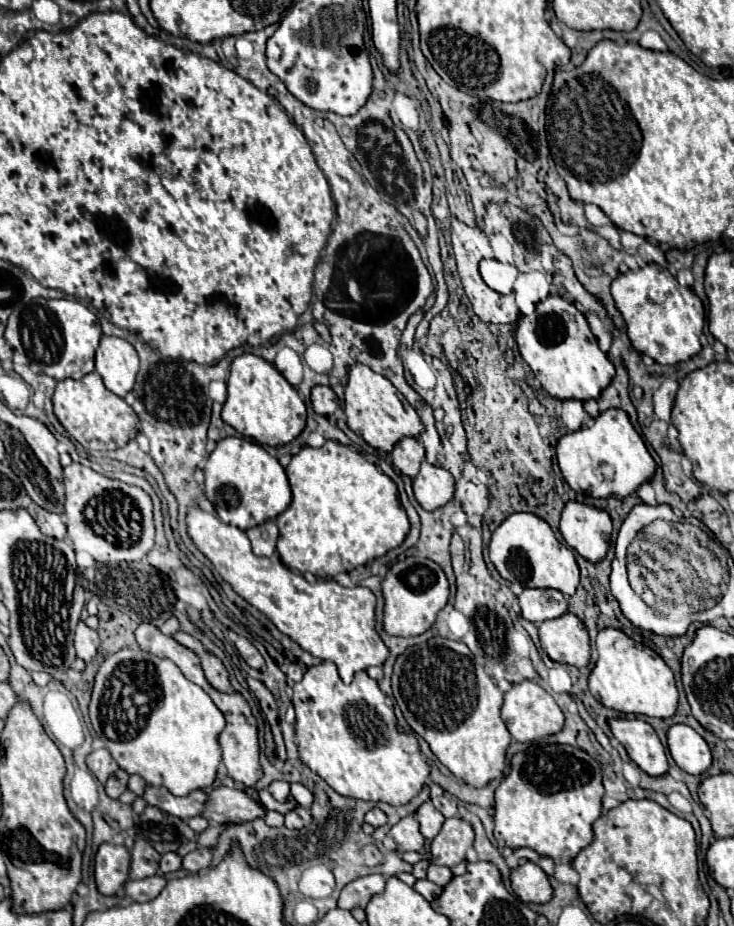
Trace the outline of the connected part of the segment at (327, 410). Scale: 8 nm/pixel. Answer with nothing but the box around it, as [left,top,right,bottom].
[311,385,341,415]

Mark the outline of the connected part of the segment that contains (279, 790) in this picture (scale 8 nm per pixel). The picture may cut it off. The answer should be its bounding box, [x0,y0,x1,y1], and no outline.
[269,781,289,803]

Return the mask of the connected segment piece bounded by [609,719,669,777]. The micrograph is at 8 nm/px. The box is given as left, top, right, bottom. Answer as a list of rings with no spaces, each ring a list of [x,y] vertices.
[[[611,719],[609,723],[615,739],[625,747],[631,761],[647,775],[663,777],[669,773],[665,749],[649,723],[641,719]]]

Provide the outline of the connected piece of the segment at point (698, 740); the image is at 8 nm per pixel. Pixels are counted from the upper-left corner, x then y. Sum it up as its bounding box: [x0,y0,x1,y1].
[667,725,711,775]

